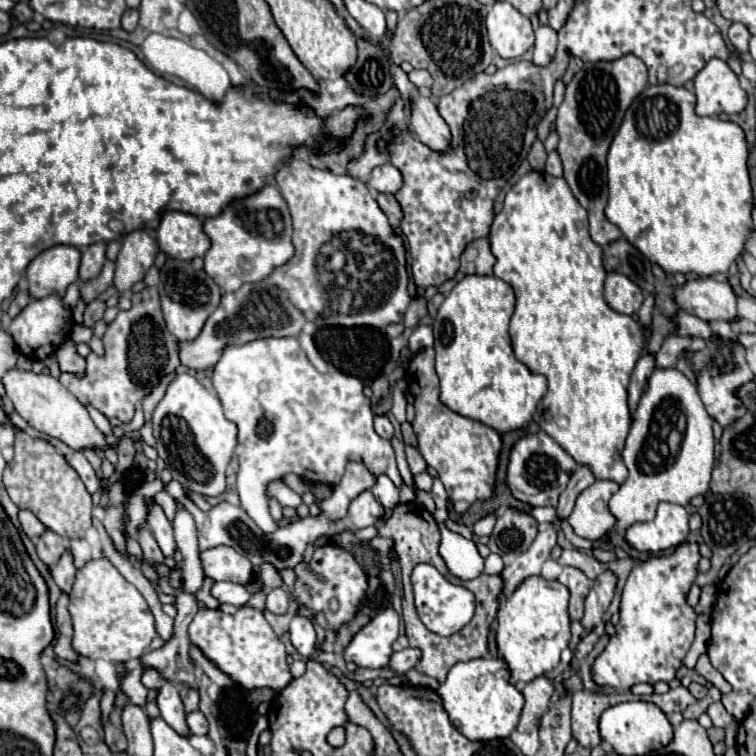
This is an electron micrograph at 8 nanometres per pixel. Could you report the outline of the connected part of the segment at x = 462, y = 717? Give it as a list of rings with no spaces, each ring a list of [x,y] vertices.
[[[471,659],[451,667],[445,683],[437,689],[445,697],[445,711],[451,723],[471,741],[491,741],[509,737],[519,723],[523,695],[509,683],[509,667],[503,659]]]

